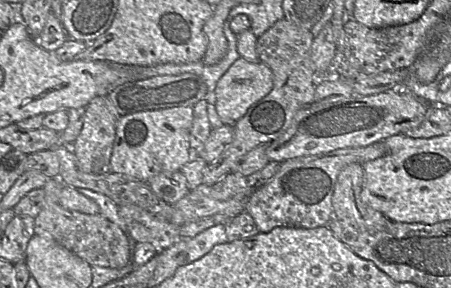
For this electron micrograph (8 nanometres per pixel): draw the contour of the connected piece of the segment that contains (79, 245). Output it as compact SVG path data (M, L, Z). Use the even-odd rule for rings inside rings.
M49 179L43 187L45 200L42 210L34 218L35 235L52 237L91 267L120 269L130 263L130 245L123 231L100 213L89 215L64 209L59 202L64 187L67 186L60 179Z

